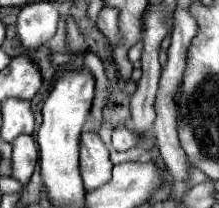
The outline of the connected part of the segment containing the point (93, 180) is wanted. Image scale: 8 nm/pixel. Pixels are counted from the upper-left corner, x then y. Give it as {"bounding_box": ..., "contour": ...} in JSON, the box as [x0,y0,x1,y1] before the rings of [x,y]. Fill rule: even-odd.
{"bounding_box":[79,131,111,191],"contour":[[[83,131],[79,143],[79,165],[85,191],[93,191],[109,181],[111,175],[111,159],[109,149],[101,141],[97,131]]]}

